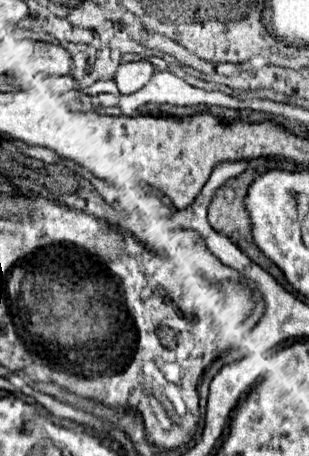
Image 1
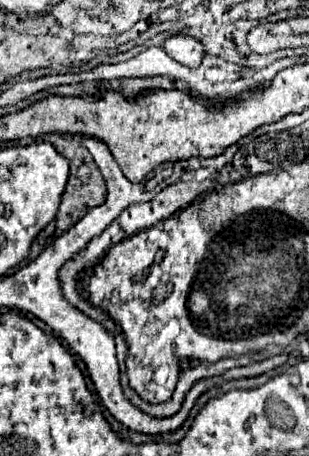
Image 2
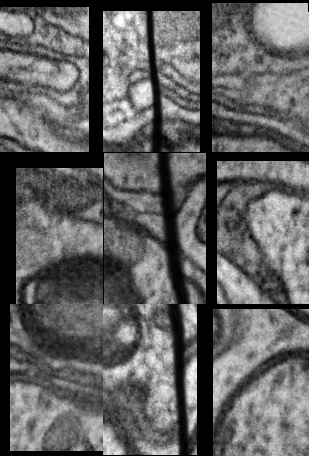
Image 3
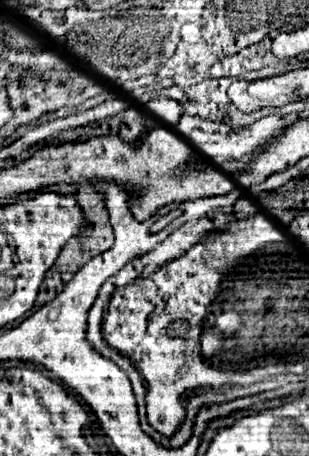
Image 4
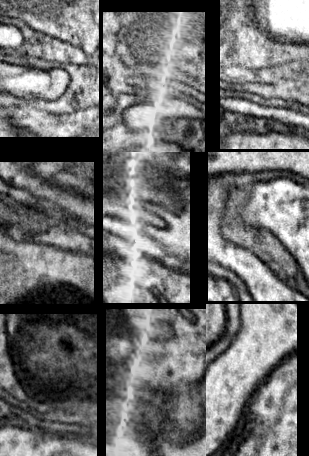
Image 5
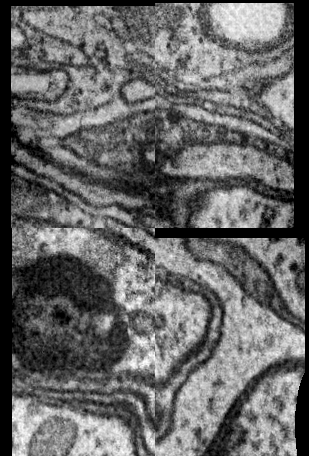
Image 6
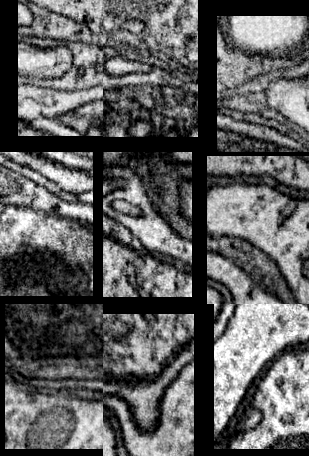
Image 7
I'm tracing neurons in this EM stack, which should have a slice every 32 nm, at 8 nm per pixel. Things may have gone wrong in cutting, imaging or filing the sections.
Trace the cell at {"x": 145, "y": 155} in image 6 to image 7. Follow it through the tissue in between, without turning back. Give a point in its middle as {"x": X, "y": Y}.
{"x": 140, "y": 130}

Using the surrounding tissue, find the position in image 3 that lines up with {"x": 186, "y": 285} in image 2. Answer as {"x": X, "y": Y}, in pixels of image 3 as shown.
{"x": 142, "y": 315}

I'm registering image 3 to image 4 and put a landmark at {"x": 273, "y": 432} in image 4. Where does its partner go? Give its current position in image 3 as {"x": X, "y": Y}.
{"x": 82, "y": 424}

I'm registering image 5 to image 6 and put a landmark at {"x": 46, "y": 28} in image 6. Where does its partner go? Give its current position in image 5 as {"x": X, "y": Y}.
{"x": 45, "y": 28}

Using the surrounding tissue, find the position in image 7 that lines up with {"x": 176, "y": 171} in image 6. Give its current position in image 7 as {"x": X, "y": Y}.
{"x": 176, "y": 157}

